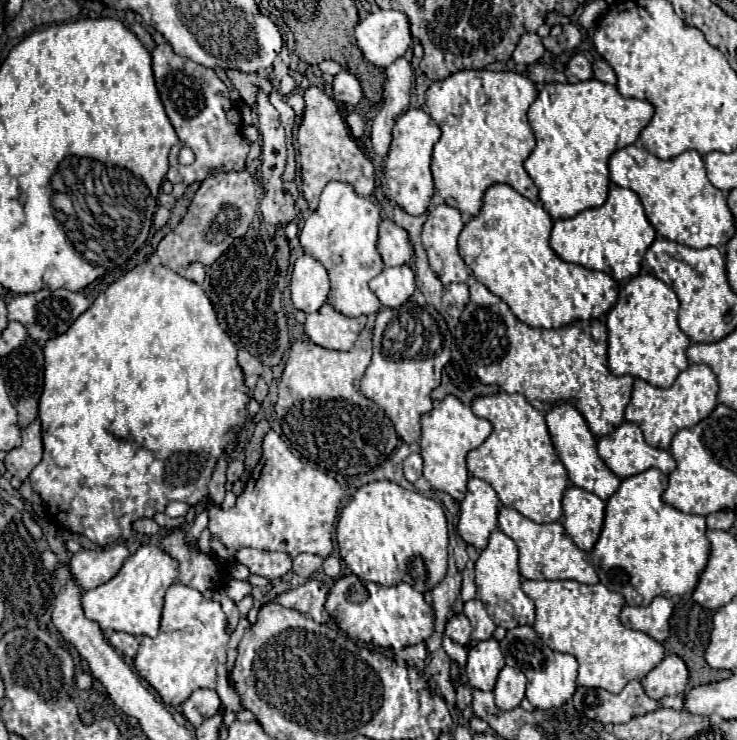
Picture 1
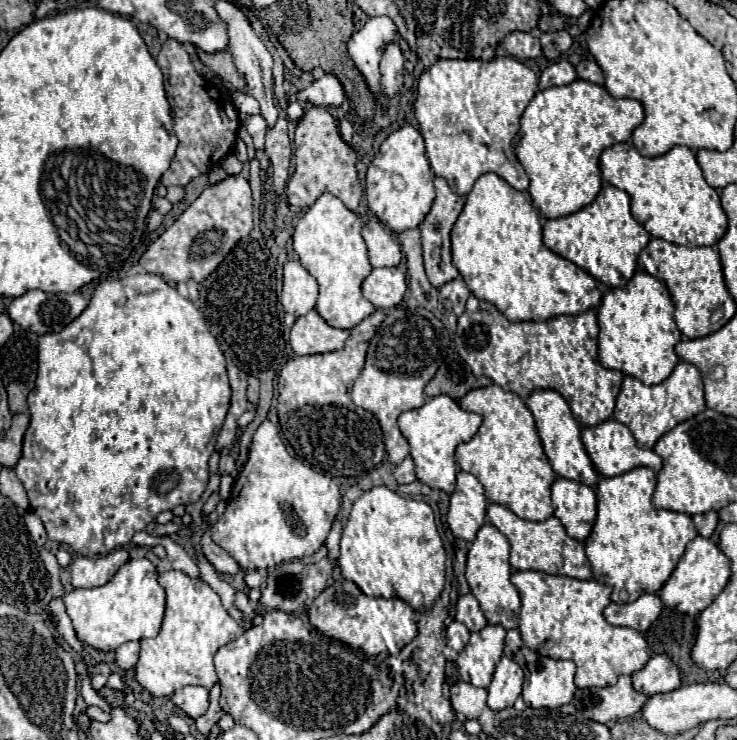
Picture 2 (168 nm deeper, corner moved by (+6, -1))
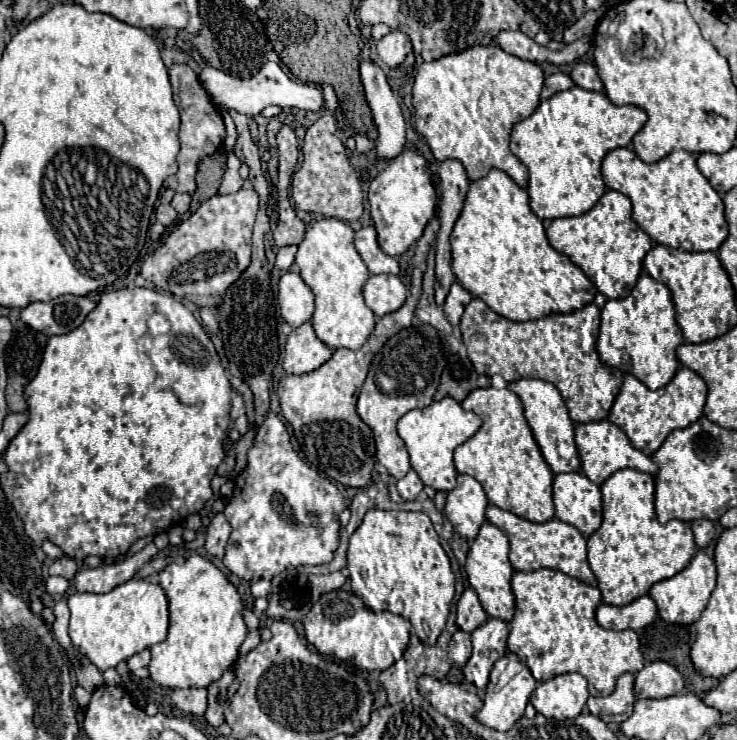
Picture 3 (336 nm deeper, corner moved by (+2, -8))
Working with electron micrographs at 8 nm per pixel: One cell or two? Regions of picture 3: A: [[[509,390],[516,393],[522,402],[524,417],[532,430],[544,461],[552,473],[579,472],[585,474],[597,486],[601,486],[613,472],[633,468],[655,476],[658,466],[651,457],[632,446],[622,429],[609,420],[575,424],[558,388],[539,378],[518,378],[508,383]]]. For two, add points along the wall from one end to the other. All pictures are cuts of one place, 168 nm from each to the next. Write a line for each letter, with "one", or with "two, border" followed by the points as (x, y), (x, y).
A: two, border (576, 424), (573, 429), (573, 440), (581, 470)

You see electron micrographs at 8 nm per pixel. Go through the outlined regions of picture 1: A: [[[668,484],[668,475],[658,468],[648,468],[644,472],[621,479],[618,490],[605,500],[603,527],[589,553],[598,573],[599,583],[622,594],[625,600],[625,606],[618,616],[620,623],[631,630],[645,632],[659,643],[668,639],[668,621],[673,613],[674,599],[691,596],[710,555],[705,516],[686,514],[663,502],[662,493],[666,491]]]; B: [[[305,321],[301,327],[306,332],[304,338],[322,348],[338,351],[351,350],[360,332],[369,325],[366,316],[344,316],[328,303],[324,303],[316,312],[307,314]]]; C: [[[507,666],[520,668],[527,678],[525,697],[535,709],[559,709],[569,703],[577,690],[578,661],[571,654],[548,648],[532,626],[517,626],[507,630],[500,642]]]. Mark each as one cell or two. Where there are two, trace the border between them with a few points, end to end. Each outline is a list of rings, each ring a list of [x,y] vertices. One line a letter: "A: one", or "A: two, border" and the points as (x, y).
A: two, border (673, 599), (664, 595), (656, 595), (646, 605), (625, 605)
B: one
C: one

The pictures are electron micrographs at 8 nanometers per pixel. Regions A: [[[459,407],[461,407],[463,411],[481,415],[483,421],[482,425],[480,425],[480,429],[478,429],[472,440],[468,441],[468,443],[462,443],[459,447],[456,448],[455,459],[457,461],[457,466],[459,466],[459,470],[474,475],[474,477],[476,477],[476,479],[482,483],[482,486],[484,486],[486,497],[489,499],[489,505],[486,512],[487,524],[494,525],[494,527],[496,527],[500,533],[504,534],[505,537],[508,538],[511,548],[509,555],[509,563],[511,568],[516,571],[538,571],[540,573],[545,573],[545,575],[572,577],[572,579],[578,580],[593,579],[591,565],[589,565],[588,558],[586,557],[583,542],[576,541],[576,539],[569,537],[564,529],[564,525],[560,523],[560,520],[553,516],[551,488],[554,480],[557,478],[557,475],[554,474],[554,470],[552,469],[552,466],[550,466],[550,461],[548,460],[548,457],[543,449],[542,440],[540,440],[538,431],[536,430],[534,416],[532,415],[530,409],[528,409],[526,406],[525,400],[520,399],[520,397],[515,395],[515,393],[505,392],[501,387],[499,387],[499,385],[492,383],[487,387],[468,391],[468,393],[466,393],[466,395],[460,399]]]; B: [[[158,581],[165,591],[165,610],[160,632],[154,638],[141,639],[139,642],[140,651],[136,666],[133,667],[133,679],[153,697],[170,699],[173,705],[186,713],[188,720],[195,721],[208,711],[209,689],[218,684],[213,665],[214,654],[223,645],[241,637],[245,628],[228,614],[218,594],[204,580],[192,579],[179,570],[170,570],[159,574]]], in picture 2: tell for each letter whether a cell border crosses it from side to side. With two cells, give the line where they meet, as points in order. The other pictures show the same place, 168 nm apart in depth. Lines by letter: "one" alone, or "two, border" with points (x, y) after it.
A: two, border (489, 502), (501, 504), (526, 520), (539, 521), (552, 516)
B: two, border (208, 690), (198, 684), (188, 684), (180, 688), (170, 699)

